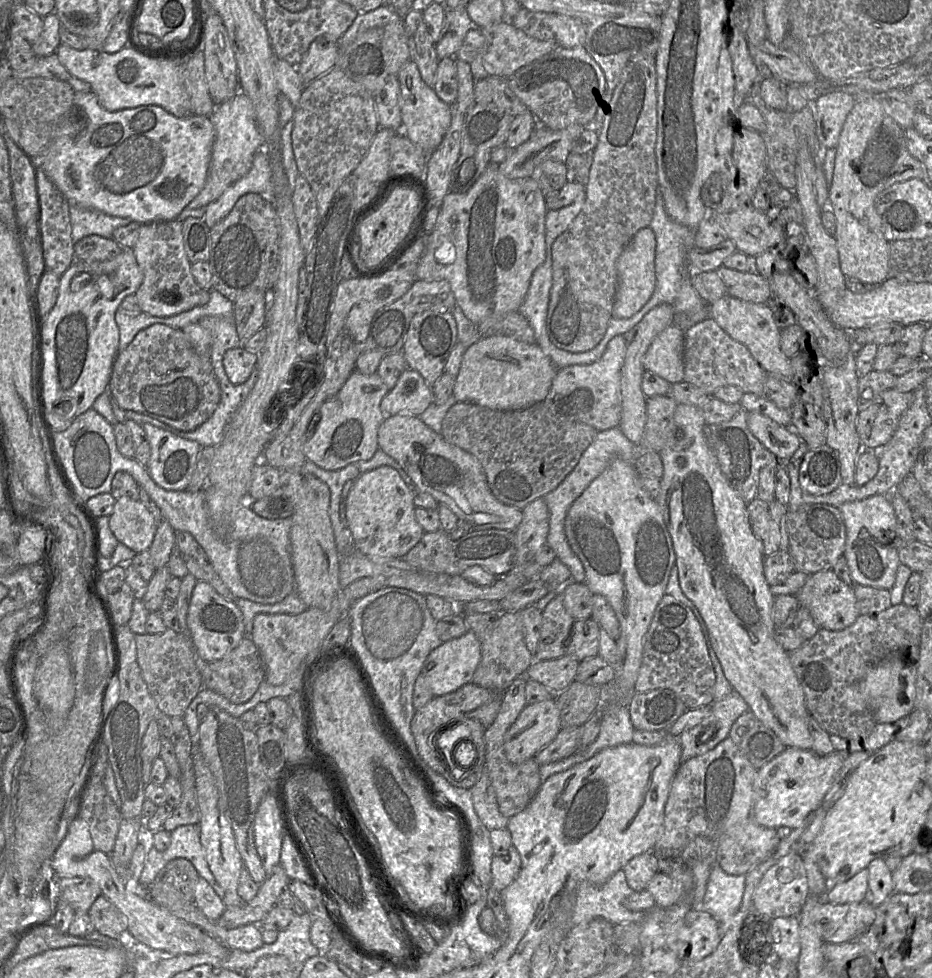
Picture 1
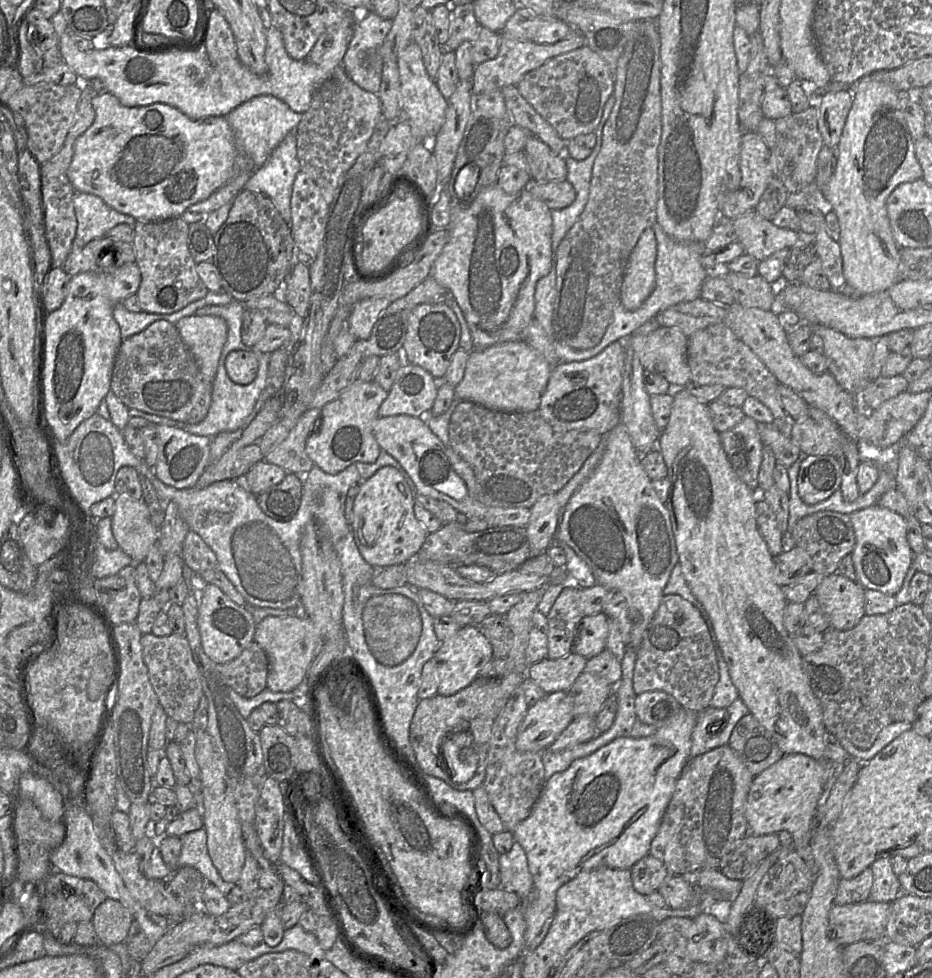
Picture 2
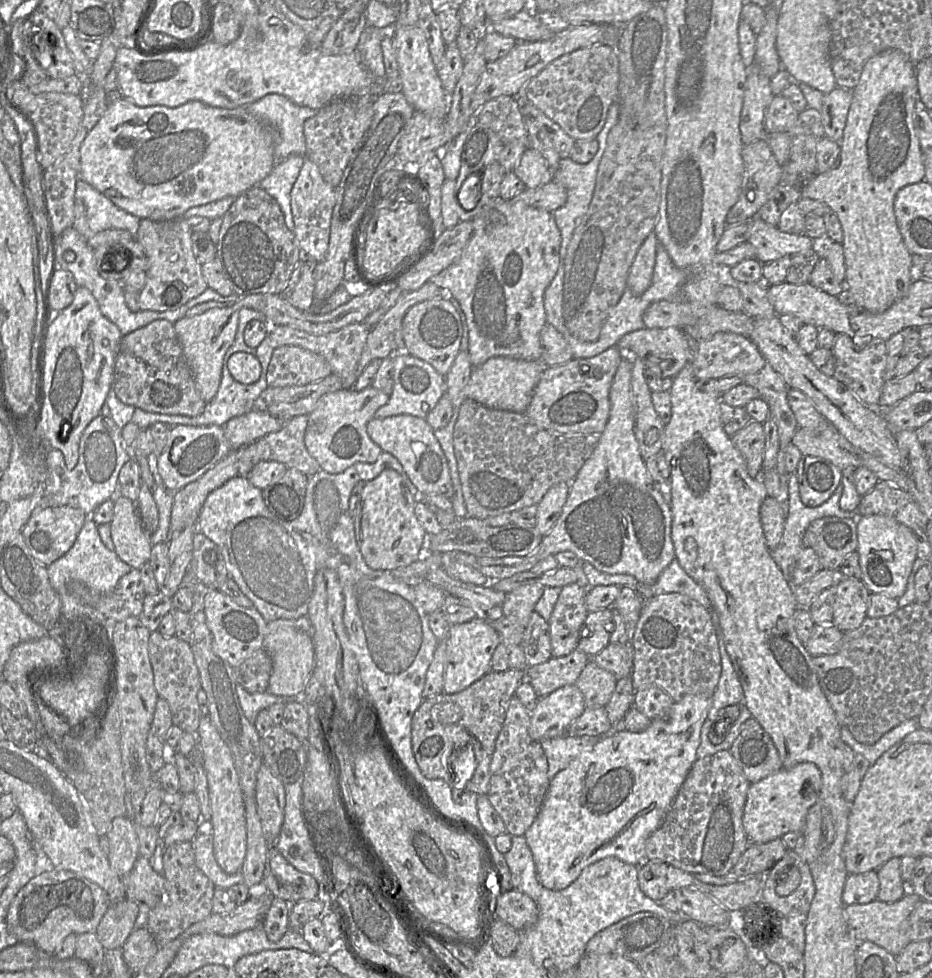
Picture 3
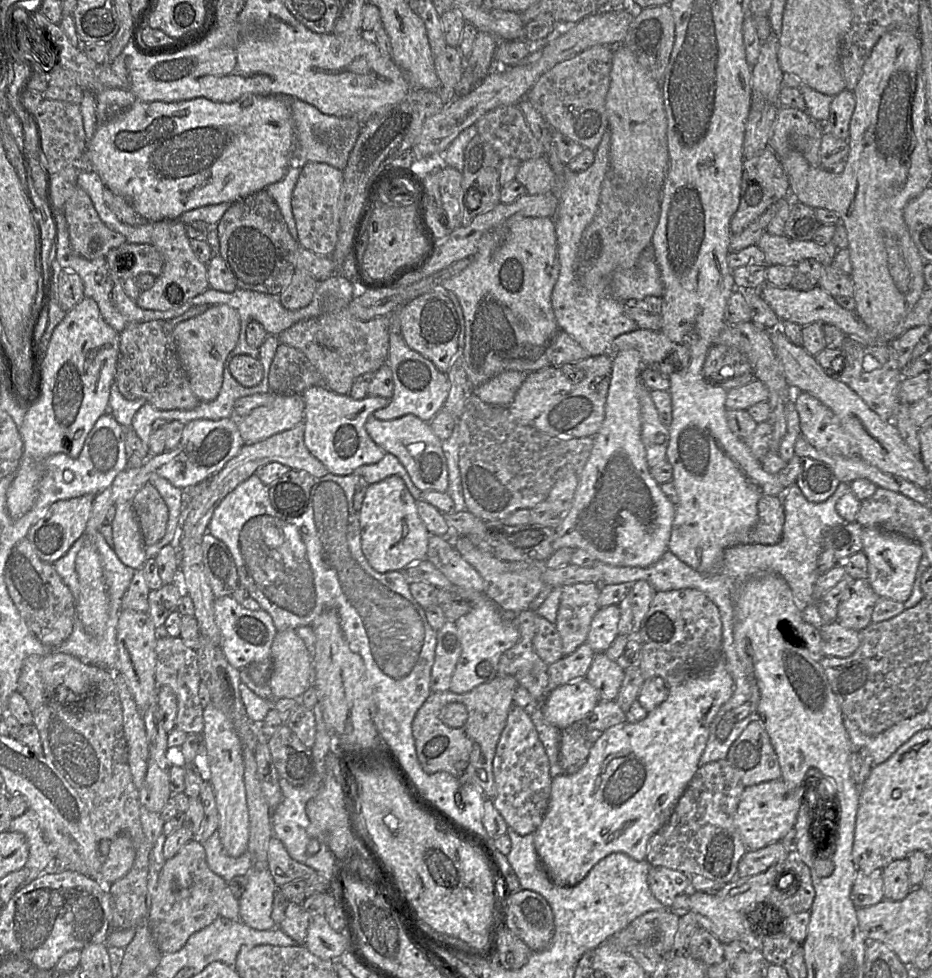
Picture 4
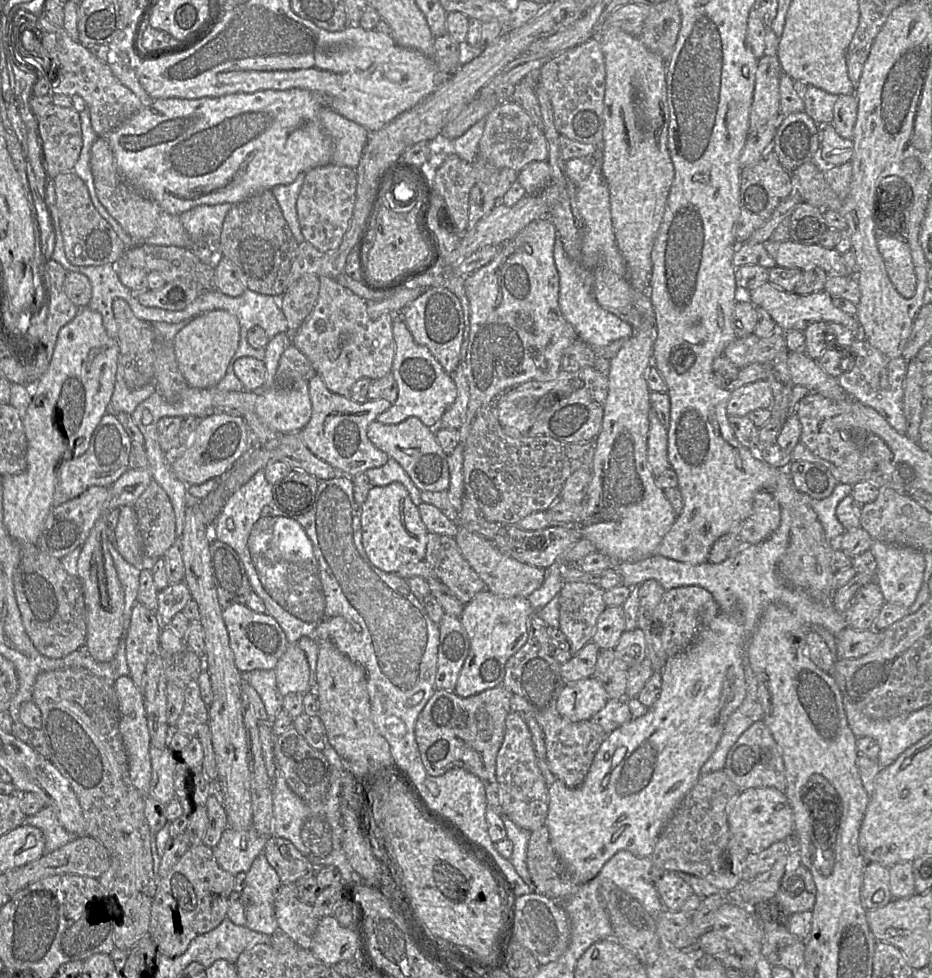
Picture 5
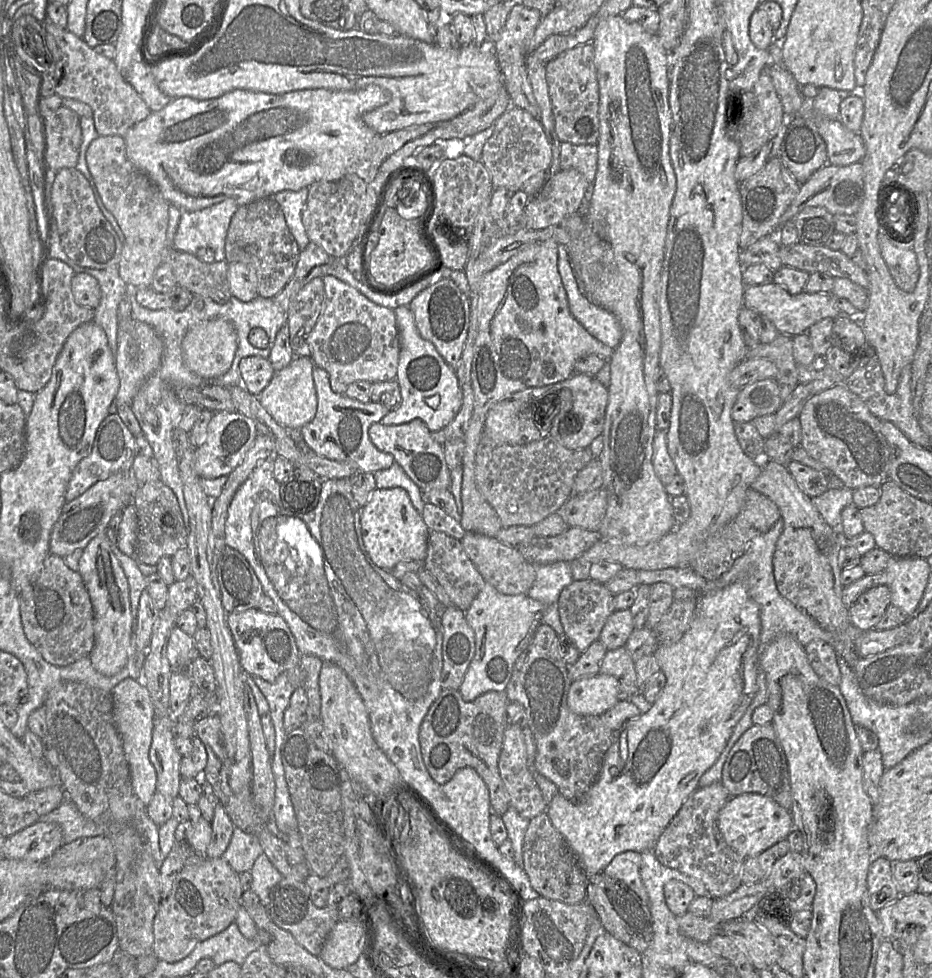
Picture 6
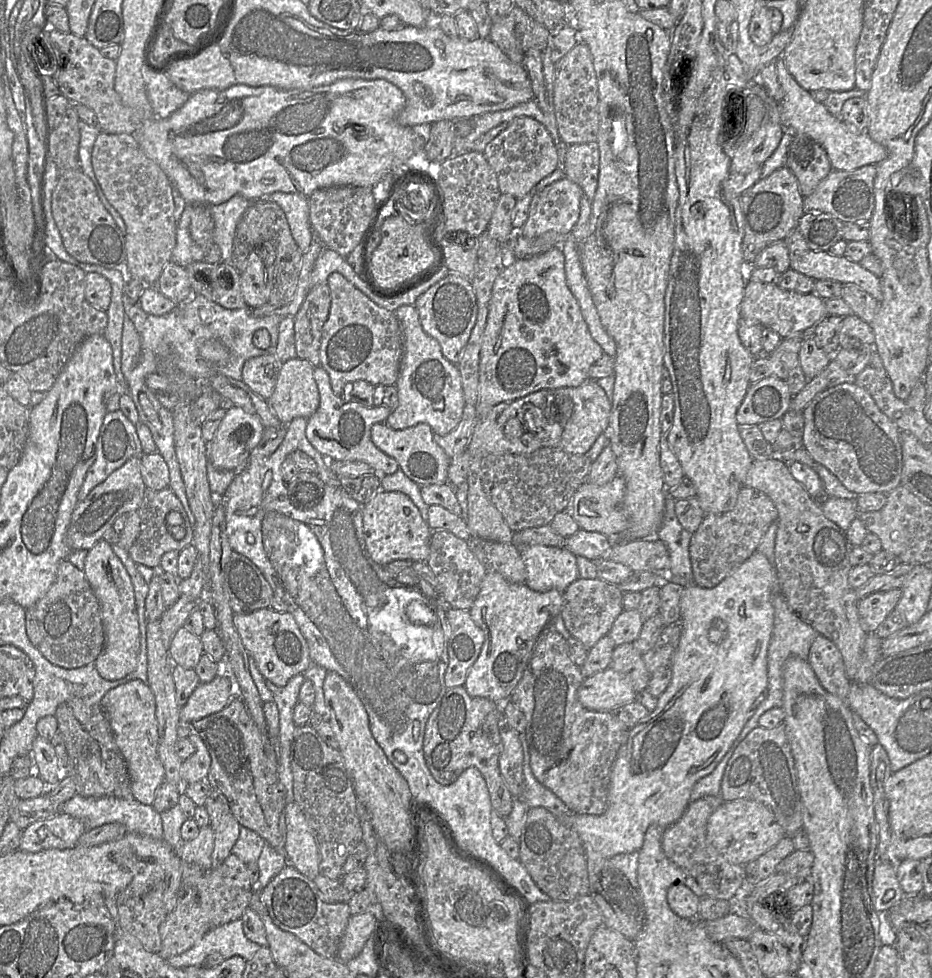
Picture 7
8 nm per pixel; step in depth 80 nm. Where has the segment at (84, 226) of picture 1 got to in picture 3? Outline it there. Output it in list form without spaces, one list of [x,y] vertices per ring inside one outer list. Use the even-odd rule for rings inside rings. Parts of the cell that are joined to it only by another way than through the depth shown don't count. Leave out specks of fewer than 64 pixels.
[[[80,178],[76,183],[75,200],[81,200],[86,206],[88,224],[94,233],[108,229],[124,229],[135,239],[140,218],[118,207]]]

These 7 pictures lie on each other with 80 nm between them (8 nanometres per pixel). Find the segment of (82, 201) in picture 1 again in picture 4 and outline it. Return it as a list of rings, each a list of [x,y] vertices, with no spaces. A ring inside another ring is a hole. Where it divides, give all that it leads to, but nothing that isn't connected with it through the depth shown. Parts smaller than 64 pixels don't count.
[[[251,95],[242,97],[232,103],[219,103],[202,97],[171,103],[136,101],[117,117],[97,127],[94,136],[87,143],[86,165],[99,175],[105,187],[127,200],[135,211],[149,222],[177,220],[189,210],[223,202],[234,203],[255,192],[265,190],[270,184],[280,181],[292,164],[295,144],[294,122],[288,102],[283,96]]]

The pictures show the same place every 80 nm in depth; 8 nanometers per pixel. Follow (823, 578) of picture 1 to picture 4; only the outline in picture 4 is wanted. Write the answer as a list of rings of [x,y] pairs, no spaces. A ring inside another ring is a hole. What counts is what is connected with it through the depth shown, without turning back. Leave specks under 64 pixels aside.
[[[854,579],[838,605],[836,622],[856,631],[864,629],[872,622],[872,612],[878,598],[867,580]]]

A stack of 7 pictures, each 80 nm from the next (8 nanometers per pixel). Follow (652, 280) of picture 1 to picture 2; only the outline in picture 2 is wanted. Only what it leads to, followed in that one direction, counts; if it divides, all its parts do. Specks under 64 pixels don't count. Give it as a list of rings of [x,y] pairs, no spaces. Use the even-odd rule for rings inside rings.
[[[652,228],[639,237],[625,268],[620,302],[629,311],[637,310],[655,288],[657,240]]]

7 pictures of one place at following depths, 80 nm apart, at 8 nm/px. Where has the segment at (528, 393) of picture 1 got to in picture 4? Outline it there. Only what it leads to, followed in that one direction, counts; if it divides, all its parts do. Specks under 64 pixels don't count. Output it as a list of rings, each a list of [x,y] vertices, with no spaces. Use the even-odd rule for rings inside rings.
[[[518,371],[502,372],[474,388],[472,394],[487,404],[507,408],[527,374]]]

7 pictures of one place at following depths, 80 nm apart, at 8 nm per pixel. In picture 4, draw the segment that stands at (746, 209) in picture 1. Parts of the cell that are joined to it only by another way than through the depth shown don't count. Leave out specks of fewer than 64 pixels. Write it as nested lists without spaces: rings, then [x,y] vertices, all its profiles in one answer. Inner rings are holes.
[[[765,232],[757,243],[764,252],[767,265],[797,265],[805,259],[815,259],[822,265],[833,262],[830,250],[814,240],[799,241],[786,235],[777,236]]]

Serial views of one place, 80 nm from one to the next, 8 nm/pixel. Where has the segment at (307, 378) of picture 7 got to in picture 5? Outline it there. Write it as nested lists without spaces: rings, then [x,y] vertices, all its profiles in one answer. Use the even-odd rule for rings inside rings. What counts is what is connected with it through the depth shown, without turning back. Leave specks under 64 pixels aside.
[[[308,381],[297,382],[290,390],[272,387],[259,392],[254,411],[269,428],[281,433],[295,433],[309,422],[312,405]]]

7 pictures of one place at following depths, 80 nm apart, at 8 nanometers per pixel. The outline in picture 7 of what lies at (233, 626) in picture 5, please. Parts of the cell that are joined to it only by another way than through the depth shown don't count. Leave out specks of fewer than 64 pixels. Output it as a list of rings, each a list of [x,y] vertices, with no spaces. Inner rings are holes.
[[[264,608],[249,614],[235,614],[233,621],[249,656],[255,661],[264,678],[274,685],[285,686],[293,676],[302,674],[312,664],[308,644],[291,613]]]

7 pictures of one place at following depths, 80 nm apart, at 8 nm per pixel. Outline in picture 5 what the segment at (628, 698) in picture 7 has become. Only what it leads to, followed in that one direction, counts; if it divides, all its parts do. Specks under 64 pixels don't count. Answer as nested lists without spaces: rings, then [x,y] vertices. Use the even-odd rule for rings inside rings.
[[[595,677],[567,683],[557,699],[557,711],[573,722],[590,720],[609,701],[603,684]]]

